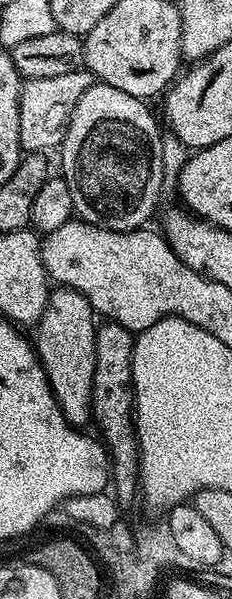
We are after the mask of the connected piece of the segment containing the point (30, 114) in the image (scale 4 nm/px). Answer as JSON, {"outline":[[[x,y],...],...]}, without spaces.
{"outline":[[[88,70],[63,73],[63,77],[39,77],[38,79],[26,79],[21,84],[21,96],[19,97],[19,141],[21,150],[25,153],[49,153],[49,150],[60,148],[65,140],[65,130],[69,128],[69,118],[79,105],[79,97],[93,84],[94,78]]]}

